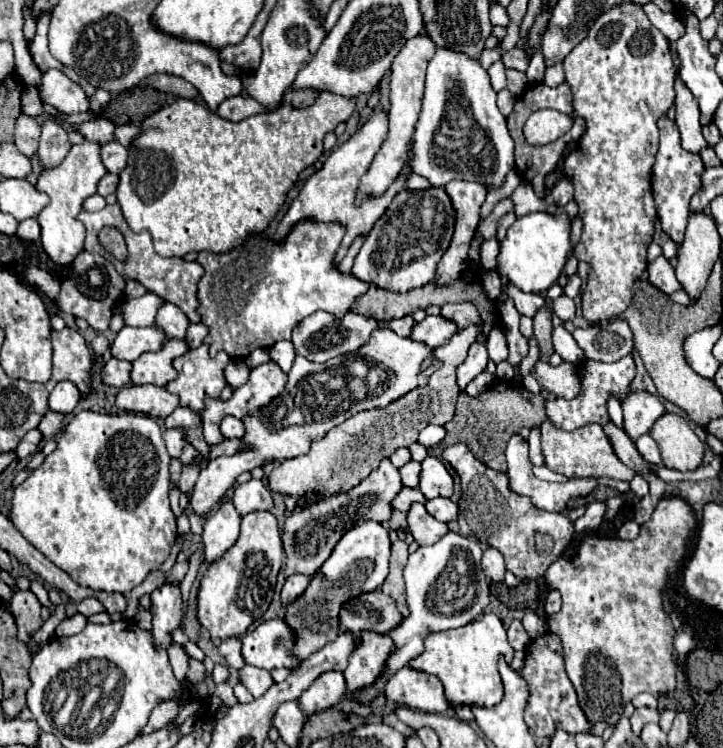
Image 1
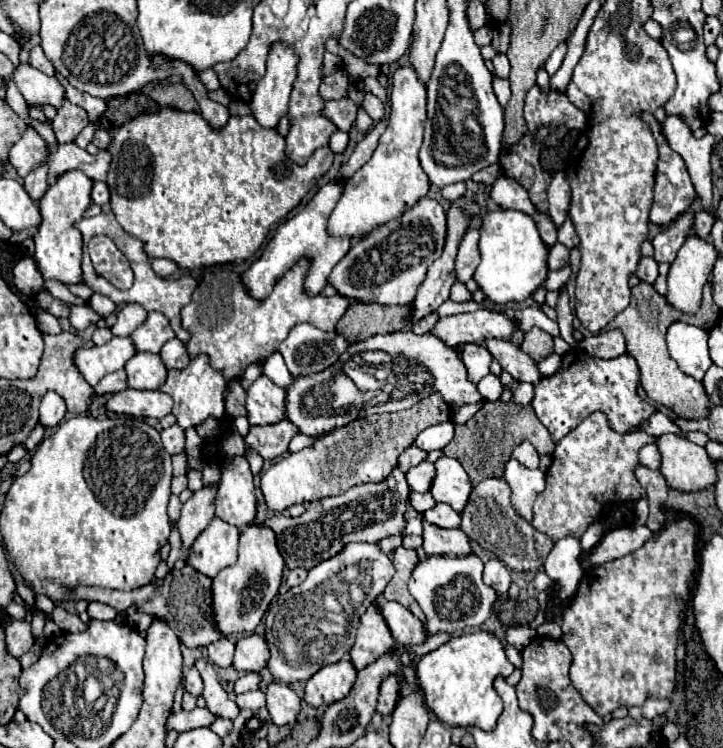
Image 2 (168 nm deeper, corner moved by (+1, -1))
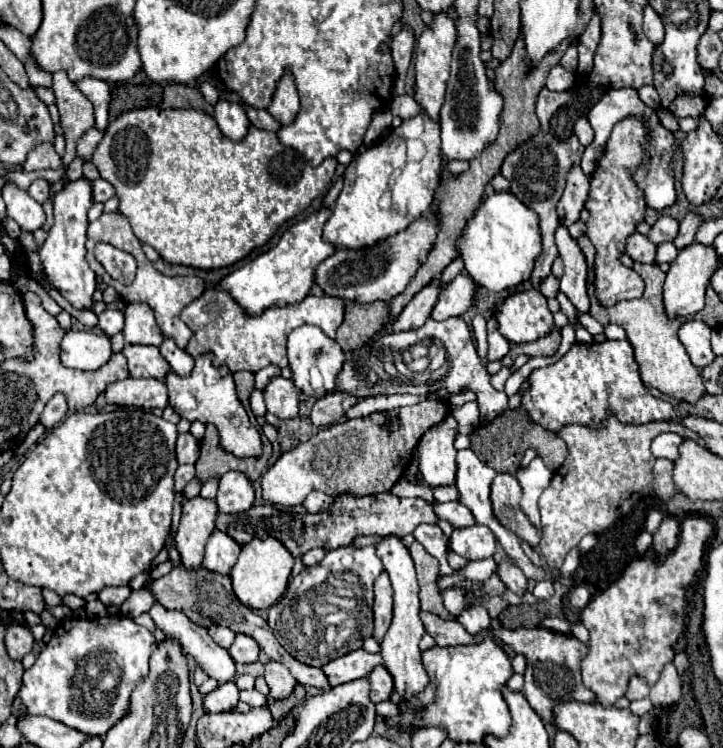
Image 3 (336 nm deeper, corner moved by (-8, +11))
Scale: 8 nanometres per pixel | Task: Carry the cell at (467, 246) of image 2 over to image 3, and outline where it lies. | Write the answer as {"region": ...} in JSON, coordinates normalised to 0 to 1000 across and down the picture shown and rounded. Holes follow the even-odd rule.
{"region":[[[633,342],[633,345],[631,345],[631,348],[611,364],[609,374],[611,374],[611,377],[622,377],[622,374],[628,374],[639,361],[642,361],[642,350],[639,350],[639,345]]]}

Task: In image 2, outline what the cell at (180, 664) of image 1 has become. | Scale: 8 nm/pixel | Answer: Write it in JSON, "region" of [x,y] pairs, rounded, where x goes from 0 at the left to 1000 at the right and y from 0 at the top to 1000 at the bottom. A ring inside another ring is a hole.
{"region":[[[270,947],[264,952],[237,952],[234,963],[231,963],[231,976],[245,976],[245,979],[256,979],[256,976],[267,976],[275,971],[292,971],[300,963],[300,957],[289,949],[289,947]]]}

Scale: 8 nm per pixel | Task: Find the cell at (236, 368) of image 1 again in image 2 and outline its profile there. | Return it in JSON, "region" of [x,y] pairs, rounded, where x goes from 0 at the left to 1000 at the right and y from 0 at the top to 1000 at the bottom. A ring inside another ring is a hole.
{"region":[[[320,508],[317,516],[320,516],[320,527],[317,527],[314,537],[311,537],[314,556],[320,556],[320,559],[339,556],[339,521],[333,519],[333,511],[331,508]]]}

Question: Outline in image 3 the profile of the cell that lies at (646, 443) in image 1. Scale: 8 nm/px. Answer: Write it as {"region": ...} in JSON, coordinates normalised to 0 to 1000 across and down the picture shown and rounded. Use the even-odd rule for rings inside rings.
{"region":[[[910,580],[902,588],[902,607],[907,612],[924,612],[924,615],[935,615],[938,612],[938,596],[941,596],[943,586],[938,580]]]}

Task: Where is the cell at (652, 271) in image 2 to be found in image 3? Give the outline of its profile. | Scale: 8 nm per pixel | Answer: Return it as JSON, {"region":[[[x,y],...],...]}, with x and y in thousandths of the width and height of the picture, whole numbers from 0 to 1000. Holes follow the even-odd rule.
{"region":[[[877,313],[871,316],[869,326],[866,326],[866,340],[877,348],[877,350],[891,350],[891,353],[905,353],[907,350],[907,329],[888,313]]]}

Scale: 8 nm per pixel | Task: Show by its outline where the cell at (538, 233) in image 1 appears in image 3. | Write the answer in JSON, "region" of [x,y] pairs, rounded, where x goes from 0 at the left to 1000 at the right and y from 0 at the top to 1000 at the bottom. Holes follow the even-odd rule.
{"region":[[[705,257],[672,262],[656,291],[647,294],[642,313],[633,321],[633,337],[658,380],[667,380],[680,390],[705,390],[733,374],[739,350],[750,340],[744,286]]]}

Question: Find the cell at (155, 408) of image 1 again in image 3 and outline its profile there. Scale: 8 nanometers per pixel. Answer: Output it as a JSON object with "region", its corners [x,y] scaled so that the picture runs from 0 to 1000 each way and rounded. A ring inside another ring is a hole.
{"region":[[[172,505],[147,519],[147,537],[188,545],[230,545],[232,519],[216,505]]]}

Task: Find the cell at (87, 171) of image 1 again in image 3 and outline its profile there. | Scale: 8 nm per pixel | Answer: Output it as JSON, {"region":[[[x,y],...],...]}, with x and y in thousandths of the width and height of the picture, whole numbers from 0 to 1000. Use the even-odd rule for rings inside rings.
{"region":[[[119,238],[94,243],[75,265],[75,302],[66,310],[61,329],[55,332],[55,348],[66,377],[80,385],[80,390],[102,412],[127,412],[127,393],[133,388],[133,366],[124,361],[119,348],[119,302],[122,302],[122,278],[127,267],[127,243]]]}

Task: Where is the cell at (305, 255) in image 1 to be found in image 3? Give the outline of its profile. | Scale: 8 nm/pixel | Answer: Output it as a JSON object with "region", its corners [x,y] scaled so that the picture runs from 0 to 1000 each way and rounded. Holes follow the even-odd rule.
{"region":[[[288,385],[274,401],[263,404],[252,414],[252,428],[268,444],[268,452],[260,457],[257,465],[268,479],[293,471],[299,489],[313,487],[321,497],[329,495],[357,497],[371,487],[382,487],[387,492],[398,487],[396,452],[407,439],[418,433],[437,433],[454,449],[465,449],[465,441],[476,428],[476,401],[454,393],[423,396],[418,404],[407,409],[390,409],[390,412],[376,409],[365,414],[360,422],[343,422],[337,412],[313,388]]]}

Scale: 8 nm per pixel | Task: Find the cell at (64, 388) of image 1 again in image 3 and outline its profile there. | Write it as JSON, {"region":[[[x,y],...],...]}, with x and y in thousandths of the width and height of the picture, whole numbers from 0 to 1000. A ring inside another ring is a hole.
{"region":[[[80,524],[80,527],[75,527],[72,535],[64,540],[64,545],[61,545],[58,556],[55,556],[55,564],[58,564],[64,572],[72,572],[72,570],[77,570],[80,564],[86,564],[86,559],[89,559],[91,551],[94,551],[94,535],[91,535],[91,529],[89,529],[86,524]]]}

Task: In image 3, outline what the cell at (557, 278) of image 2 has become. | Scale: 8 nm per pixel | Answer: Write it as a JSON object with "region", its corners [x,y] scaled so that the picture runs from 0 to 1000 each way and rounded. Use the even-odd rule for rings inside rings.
{"region":[[[758,366],[758,369],[747,377],[747,390],[750,390],[755,398],[761,398],[761,396],[769,396],[772,382],[775,382],[775,374],[772,374],[766,366]]]}

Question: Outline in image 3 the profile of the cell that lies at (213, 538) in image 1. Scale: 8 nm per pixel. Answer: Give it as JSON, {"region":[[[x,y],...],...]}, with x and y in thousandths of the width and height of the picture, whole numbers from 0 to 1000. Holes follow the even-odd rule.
{"region":[[[296,709],[293,717],[288,719],[285,727],[285,741],[282,741],[282,759],[302,765],[302,767],[315,767],[318,759],[324,757],[324,751],[329,749],[335,730],[315,717],[313,711]]]}

